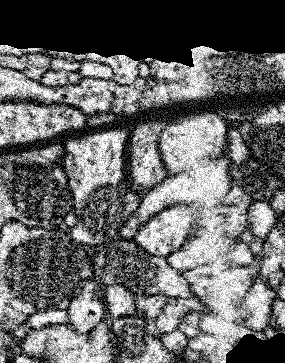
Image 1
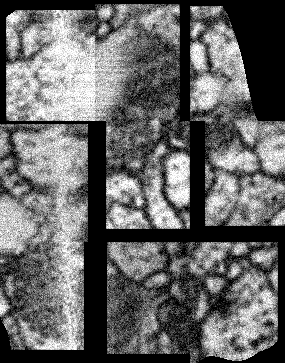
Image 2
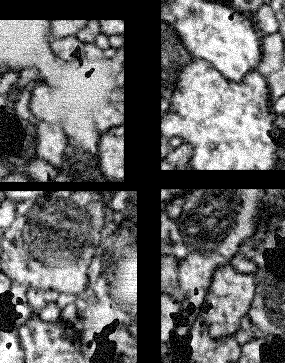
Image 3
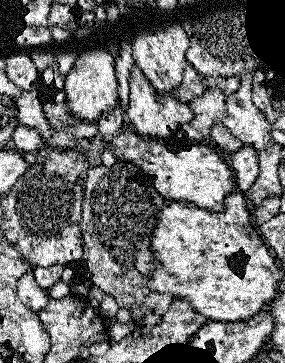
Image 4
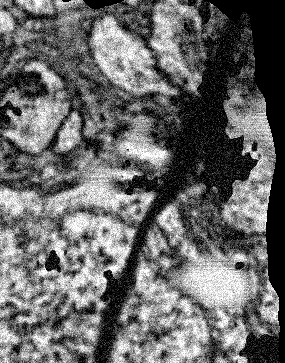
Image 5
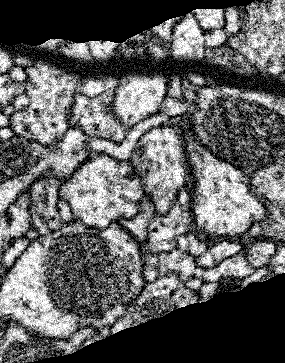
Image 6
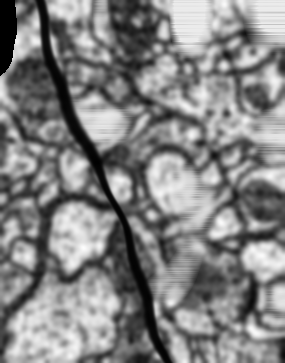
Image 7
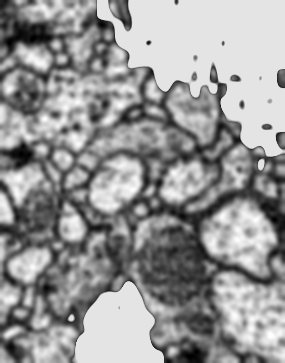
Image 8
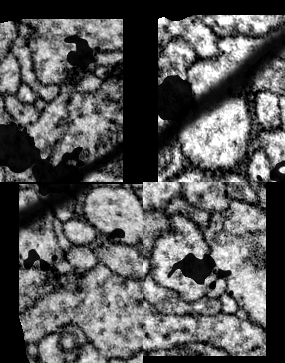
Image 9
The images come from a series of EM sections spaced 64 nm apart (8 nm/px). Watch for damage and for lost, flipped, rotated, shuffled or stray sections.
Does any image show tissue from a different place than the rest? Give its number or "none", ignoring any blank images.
5

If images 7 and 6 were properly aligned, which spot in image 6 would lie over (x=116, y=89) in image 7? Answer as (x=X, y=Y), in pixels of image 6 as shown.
(x=54, y=173)

